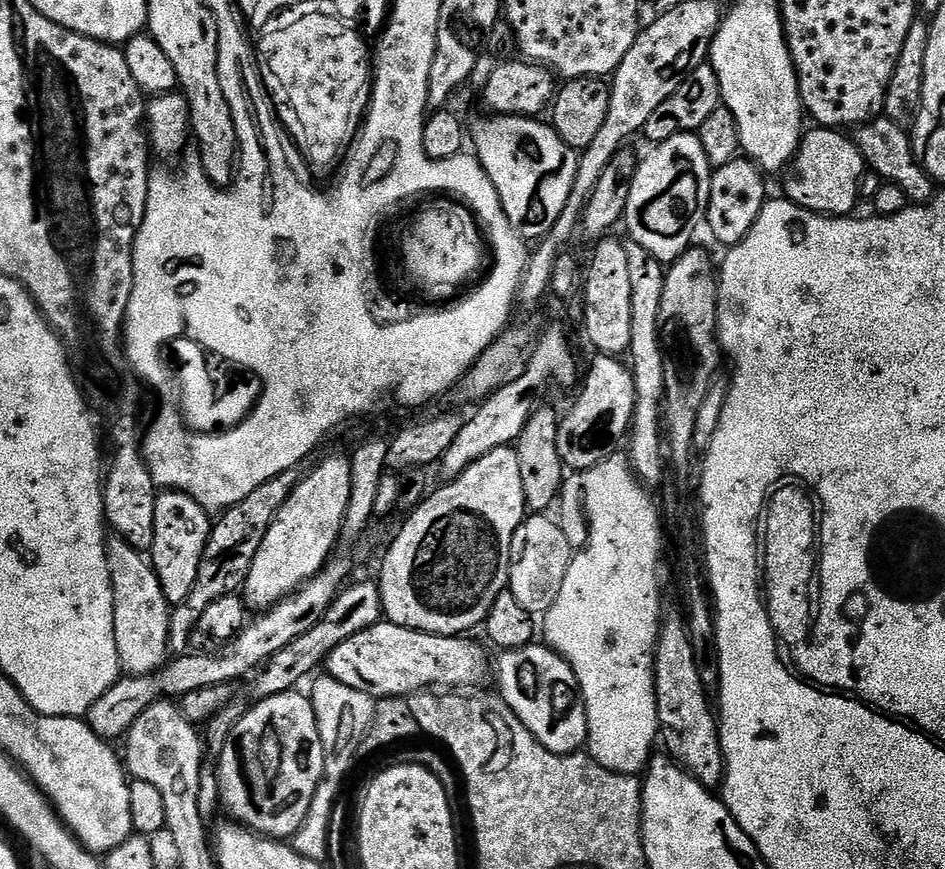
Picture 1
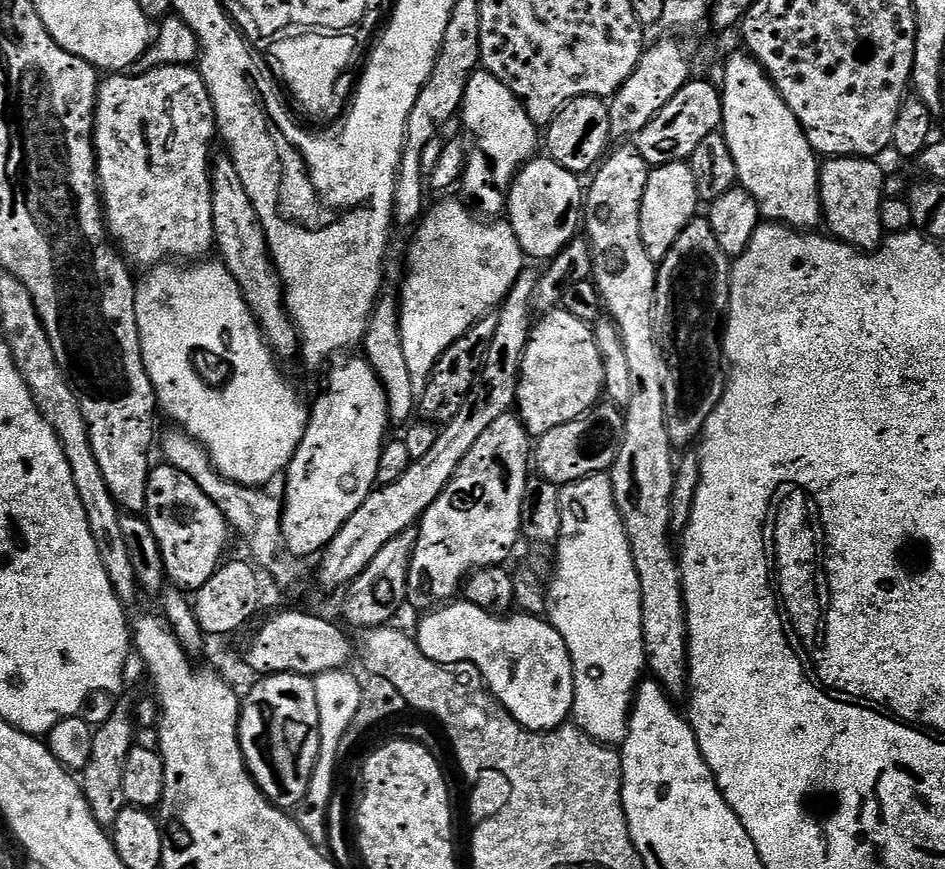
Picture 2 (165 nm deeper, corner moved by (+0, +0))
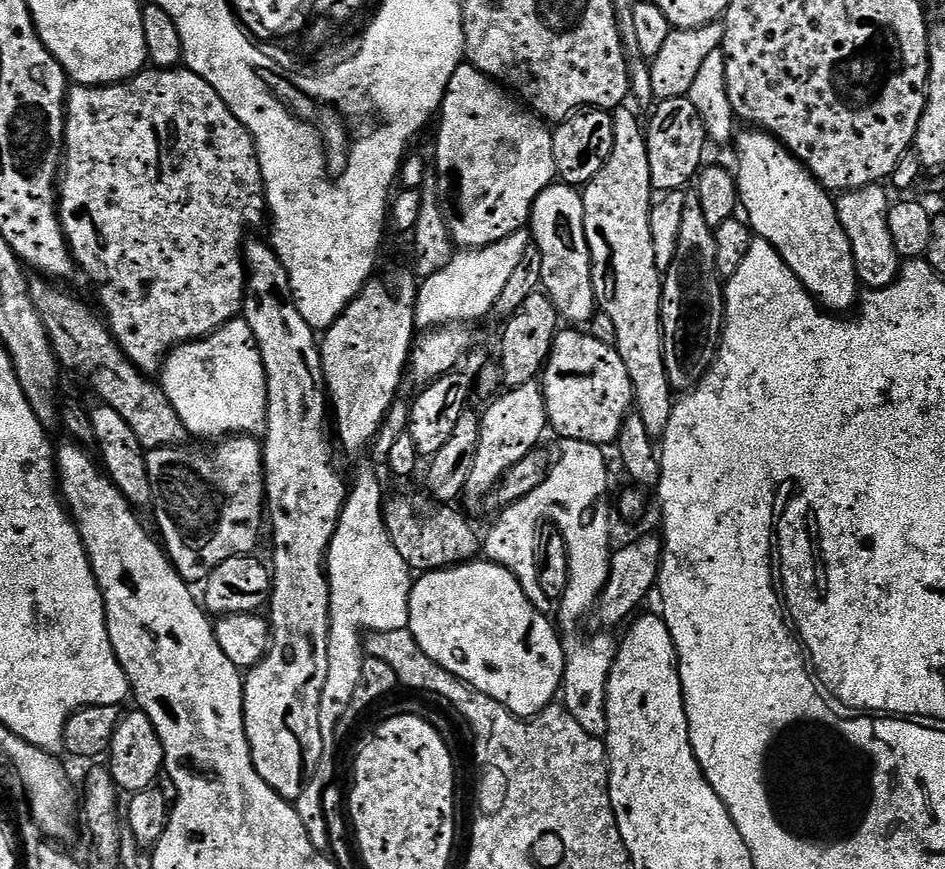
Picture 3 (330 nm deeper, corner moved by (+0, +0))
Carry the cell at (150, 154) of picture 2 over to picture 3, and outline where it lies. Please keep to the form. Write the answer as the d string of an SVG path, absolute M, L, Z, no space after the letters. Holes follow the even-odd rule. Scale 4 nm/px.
M183 66L174 68L152 68L140 72L122 84L102 84L93 86L82 84L69 87L64 114L64 154L62 175L58 181L58 211L64 237L68 239L68 249L76 259L79 271L85 272L96 283L100 291L100 304L104 307L108 330L120 345L135 368L145 374L161 371L164 357L179 344L188 344L204 336L217 332L223 324L237 319L244 307L244 257L242 249L246 243L244 228L265 223L266 205L264 203L264 183L254 138L234 118L230 106L218 98L214 86L198 74Z

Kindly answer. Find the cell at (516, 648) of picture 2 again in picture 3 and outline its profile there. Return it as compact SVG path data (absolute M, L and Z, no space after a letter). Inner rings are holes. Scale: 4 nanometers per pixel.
M475 560L425 572L415 579L407 629L420 649L438 662L438 666L482 690L482 694L494 698L516 716L531 718L555 701L564 681L566 650L555 623L548 619L545 613L534 608L516 577L506 567L489 560Z

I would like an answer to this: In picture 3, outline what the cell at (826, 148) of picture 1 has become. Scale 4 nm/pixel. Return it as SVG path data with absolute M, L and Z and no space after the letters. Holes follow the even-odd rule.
M871 184L865 188L856 188L853 192L841 192L835 197L838 222L842 222L846 238L850 238L856 259L856 278L868 290L885 288L894 283L902 263L902 257L894 250L894 238L890 238L889 189L885 188L880 184Z

